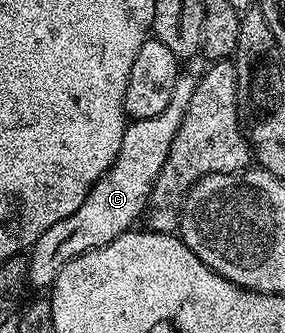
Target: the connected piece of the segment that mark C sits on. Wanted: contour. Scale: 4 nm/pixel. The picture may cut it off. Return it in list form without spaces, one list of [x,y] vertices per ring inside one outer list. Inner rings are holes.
[[[203,58],[190,59],[186,65],[187,73],[182,73],[176,79],[170,105],[166,105],[163,113],[149,119],[133,119],[125,126],[122,145],[111,169],[92,186],[86,201],[82,201],[82,205],[78,205],[78,209],[74,209],[70,217],[62,217],[58,225],[50,225],[50,229],[46,229],[46,233],[42,233],[42,237],[38,237],[36,244],[31,247],[28,282],[33,288],[51,288],[58,273],[71,259],[77,259],[87,251],[99,247],[108,248],[120,235],[129,234],[135,228],[132,226],[139,215],[141,218],[145,214],[154,181],[158,181],[174,137],[186,117],[190,97],[194,97],[197,77],[203,76],[205,70],[206,63]],[[188,71],[196,76],[188,75]]]

